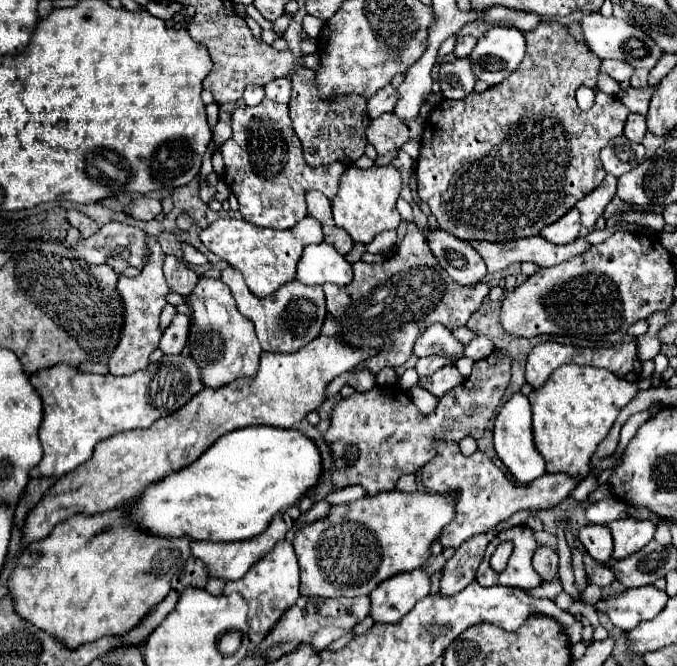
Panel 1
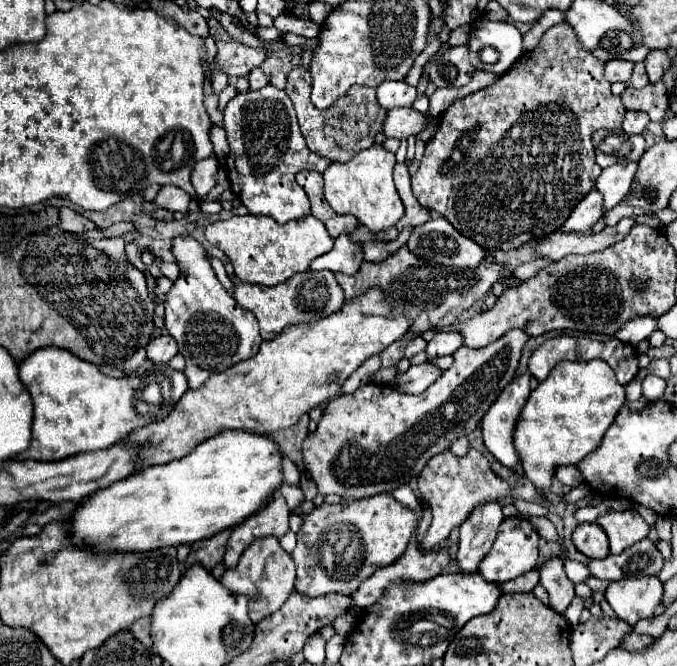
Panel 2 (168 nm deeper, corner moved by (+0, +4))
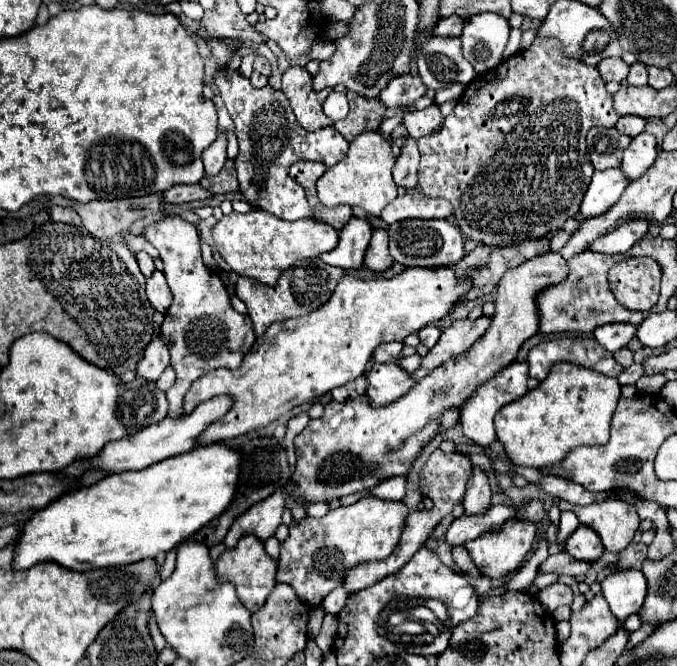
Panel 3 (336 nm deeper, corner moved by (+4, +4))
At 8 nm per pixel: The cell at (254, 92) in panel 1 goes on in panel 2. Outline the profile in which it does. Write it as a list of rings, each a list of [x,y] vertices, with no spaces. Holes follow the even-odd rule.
[[[253,69],[253,71],[249,73],[249,91],[257,91],[257,89],[261,89],[261,87],[265,87],[265,85],[267,85],[265,73],[263,73],[261,69]]]

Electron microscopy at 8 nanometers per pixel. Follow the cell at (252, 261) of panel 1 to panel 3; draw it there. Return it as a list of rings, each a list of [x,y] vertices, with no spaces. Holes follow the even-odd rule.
[[[251,209],[249,213],[231,213],[223,217],[213,227],[213,239],[227,261],[227,265],[245,277],[253,277],[265,285],[275,285],[279,275],[291,267],[299,259],[319,257],[321,253],[335,249],[339,243],[339,233],[325,223],[317,223],[313,219],[299,219],[299,221],[285,221],[275,215],[269,215],[261,209]]]

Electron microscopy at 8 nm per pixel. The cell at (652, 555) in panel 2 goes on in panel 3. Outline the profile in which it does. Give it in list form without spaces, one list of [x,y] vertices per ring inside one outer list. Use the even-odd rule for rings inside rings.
[[[567,551],[549,555],[541,565],[539,565],[539,573],[557,573],[557,575],[573,575],[573,577],[581,577],[591,569],[593,563],[581,563],[577,559],[573,559]]]

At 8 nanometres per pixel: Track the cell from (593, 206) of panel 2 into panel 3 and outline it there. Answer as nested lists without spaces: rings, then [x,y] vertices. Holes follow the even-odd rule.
[[[619,167],[595,171],[581,203],[581,217],[593,217],[607,211],[621,197],[627,183]]]

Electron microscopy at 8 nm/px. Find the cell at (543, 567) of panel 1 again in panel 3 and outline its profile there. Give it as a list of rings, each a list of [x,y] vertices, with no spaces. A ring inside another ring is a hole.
[[[553,583],[545,589],[541,589],[537,593],[537,599],[543,603],[543,607],[553,613],[557,607],[561,605],[571,605],[573,601],[573,591],[569,589],[569,585],[563,585],[563,583]]]

